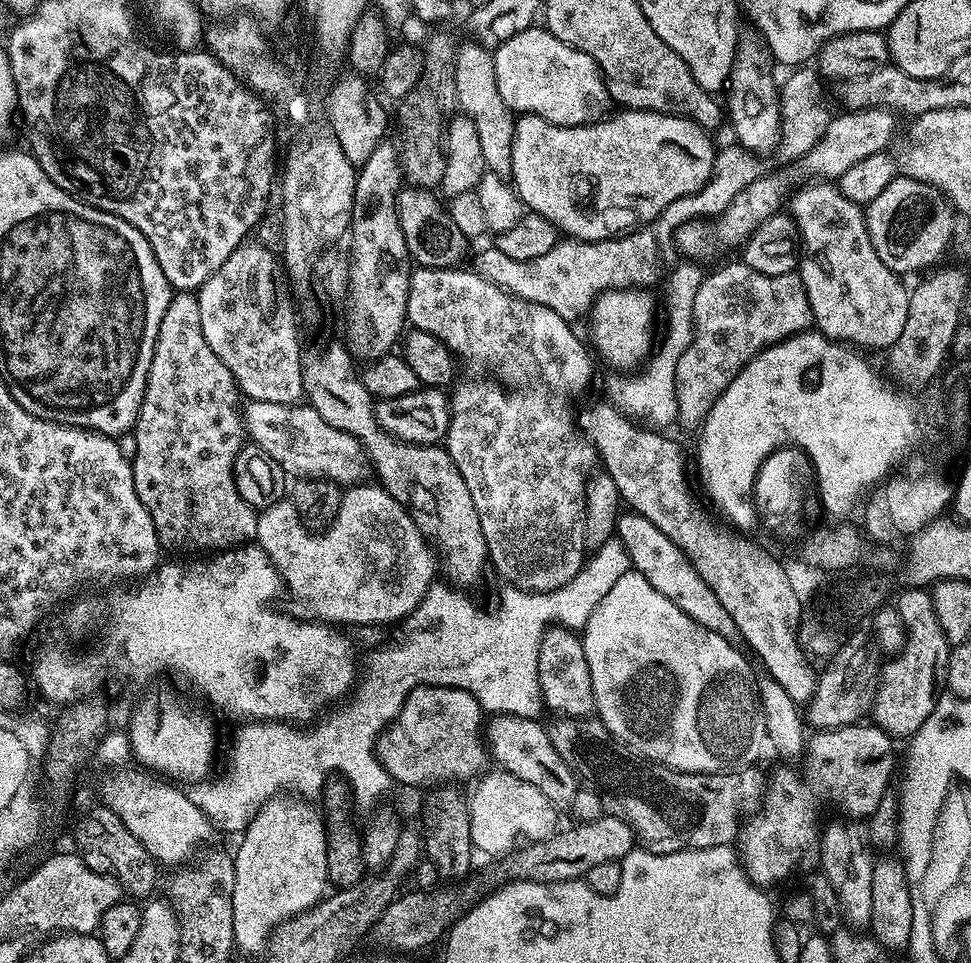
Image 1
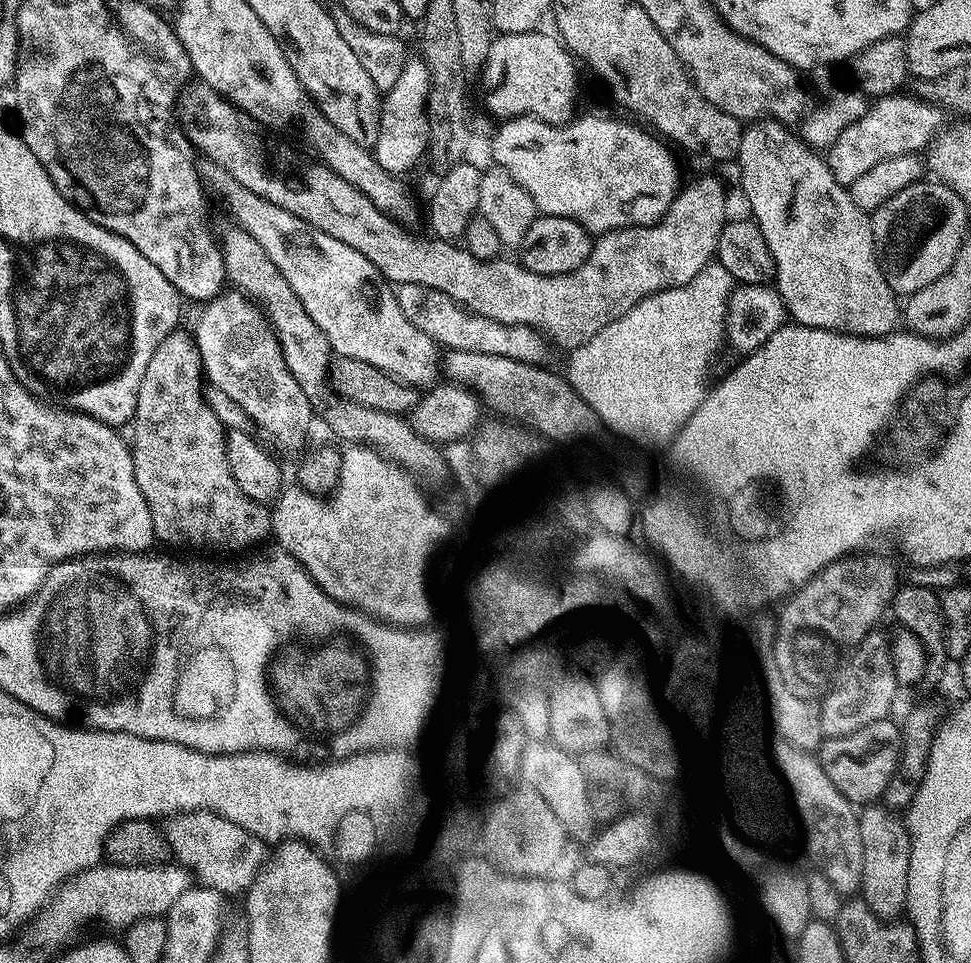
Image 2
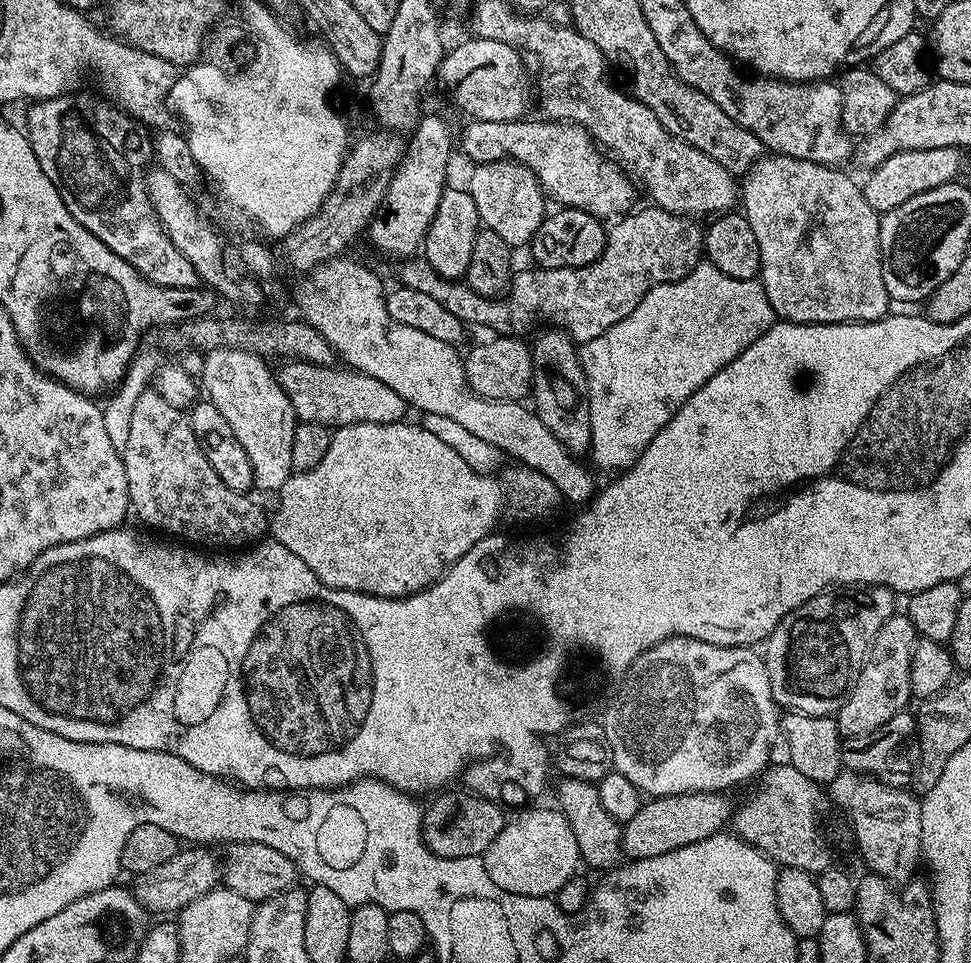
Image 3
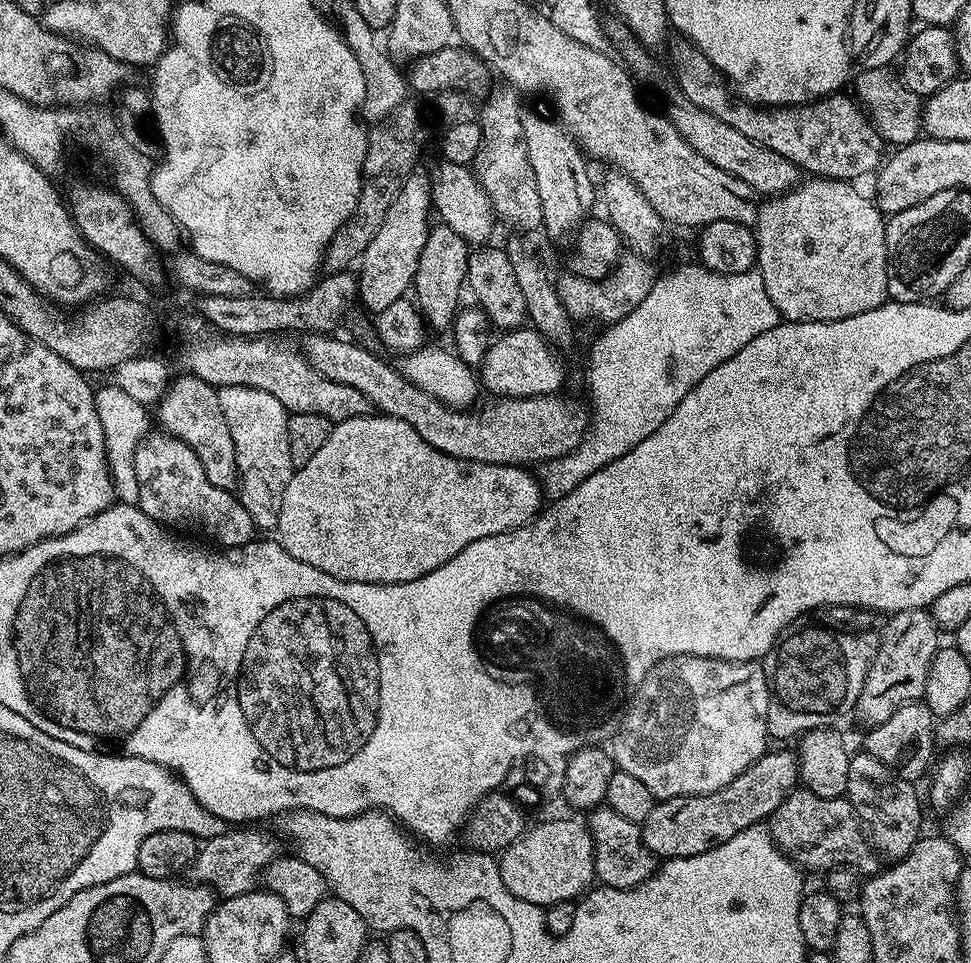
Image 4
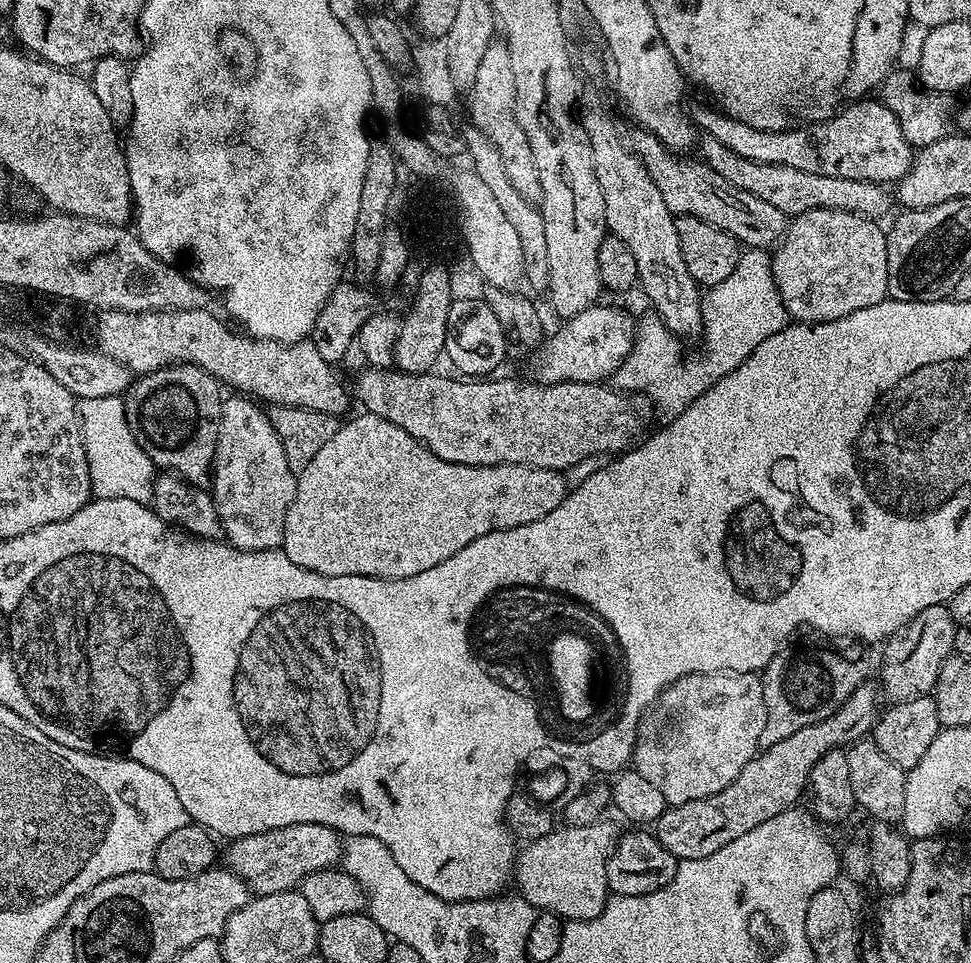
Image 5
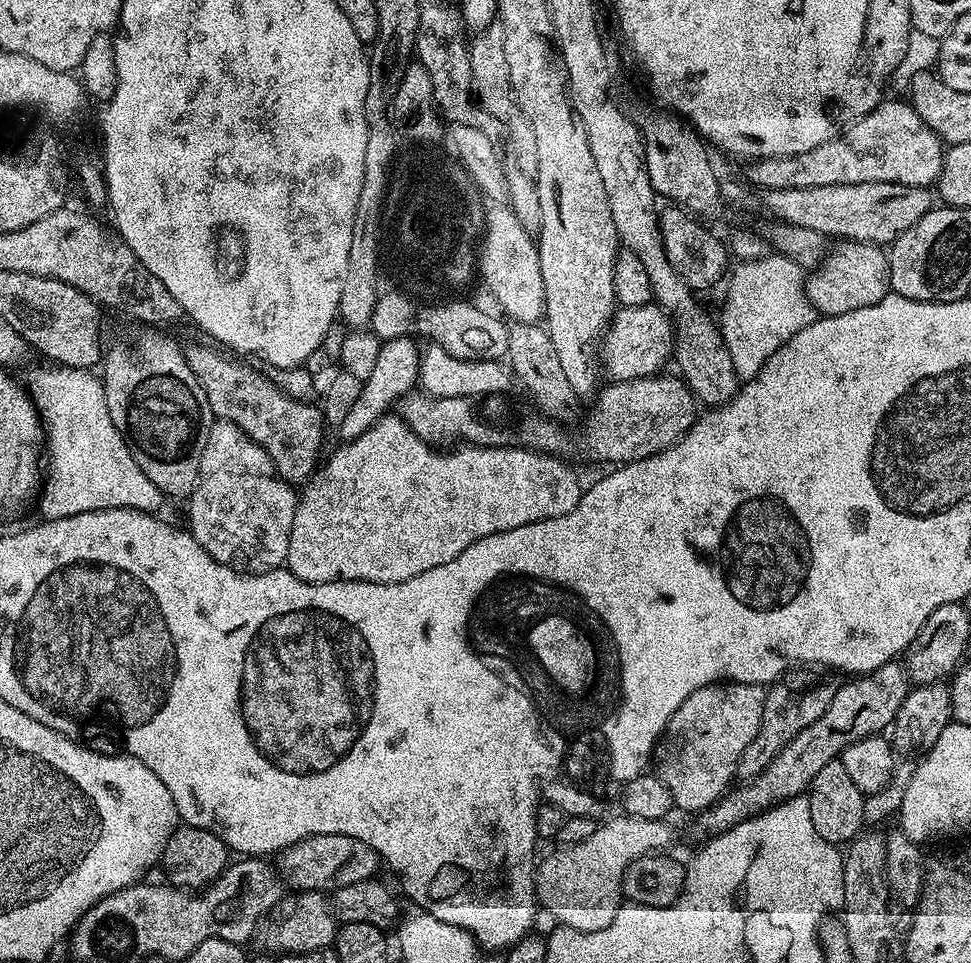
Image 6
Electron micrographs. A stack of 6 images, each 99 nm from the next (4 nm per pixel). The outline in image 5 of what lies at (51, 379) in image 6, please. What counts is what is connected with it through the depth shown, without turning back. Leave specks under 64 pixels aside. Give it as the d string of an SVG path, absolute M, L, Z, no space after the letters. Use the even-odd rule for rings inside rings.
M107 396L80 400L78 415L93 497L130 498L139 504L148 504L152 498L154 465L142 446L138 446L126 422L123 399L120 396Z

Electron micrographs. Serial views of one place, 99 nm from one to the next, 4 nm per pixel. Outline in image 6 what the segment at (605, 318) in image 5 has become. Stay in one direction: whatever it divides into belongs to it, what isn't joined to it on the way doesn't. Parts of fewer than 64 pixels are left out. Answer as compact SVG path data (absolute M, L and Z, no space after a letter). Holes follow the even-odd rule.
M653 302L646 306L620 308L613 316L608 331L604 333L598 345L598 360L608 371L607 379L633 380L643 376L655 376L664 363L674 356L674 325L671 316Z

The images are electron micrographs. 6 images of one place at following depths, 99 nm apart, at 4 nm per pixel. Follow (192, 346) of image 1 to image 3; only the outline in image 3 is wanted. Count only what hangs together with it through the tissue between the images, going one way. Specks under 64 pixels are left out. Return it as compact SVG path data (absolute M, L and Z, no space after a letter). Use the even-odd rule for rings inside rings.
M145 390L138 398L137 404L134 405L134 414L130 417L130 438L126 438L122 455L128 493L132 499L131 511L142 523L157 528L152 529L157 533L165 532L160 534L175 538L185 545L203 546L208 550L244 550L255 545L263 537L260 536L263 532L265 535L269 531L269 513L264 513L251 500L251 495L230 490L230 486L226 486L226 482L218 478L218 473L214 471L214 466L210 466L200 440L196 437L189 413L183 408L170 406L170 402L162 398L162 394Z

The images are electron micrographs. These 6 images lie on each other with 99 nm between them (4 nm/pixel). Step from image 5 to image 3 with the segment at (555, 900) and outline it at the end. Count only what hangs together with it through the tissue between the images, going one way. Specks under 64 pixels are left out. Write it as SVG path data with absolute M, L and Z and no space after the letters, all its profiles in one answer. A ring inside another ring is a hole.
M555 807L532 808L518 813L513 820L511 817L502 834L490 842L482 859L494 886L502 886L502 890L515 896L549 898L555 897L556 891L577 875L576 867L582 864L574 830L570 830L570 822Z

